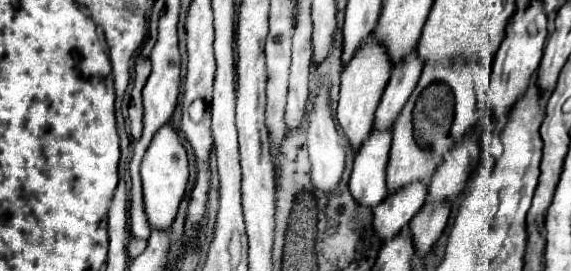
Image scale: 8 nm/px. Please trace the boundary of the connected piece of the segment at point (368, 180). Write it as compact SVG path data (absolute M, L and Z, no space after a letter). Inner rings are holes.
M374 131L354 157L350 193L358 205L376 207L386 199L386 159L390 151L390 131Z

